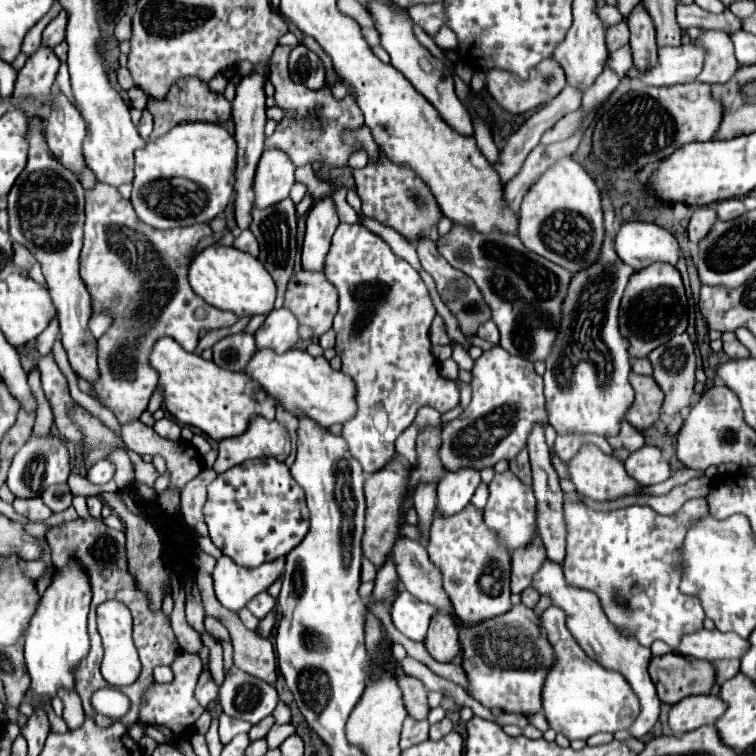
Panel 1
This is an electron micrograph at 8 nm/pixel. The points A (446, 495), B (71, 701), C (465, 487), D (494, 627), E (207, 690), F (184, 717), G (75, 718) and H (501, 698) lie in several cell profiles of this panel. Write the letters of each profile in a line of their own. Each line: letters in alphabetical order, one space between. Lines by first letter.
A C
B G
D H
E
F

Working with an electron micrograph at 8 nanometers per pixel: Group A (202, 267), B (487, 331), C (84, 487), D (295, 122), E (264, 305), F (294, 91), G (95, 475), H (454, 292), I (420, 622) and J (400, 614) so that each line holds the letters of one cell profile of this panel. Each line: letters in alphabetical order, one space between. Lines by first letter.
A E
B
C
D F
G
H
I J

